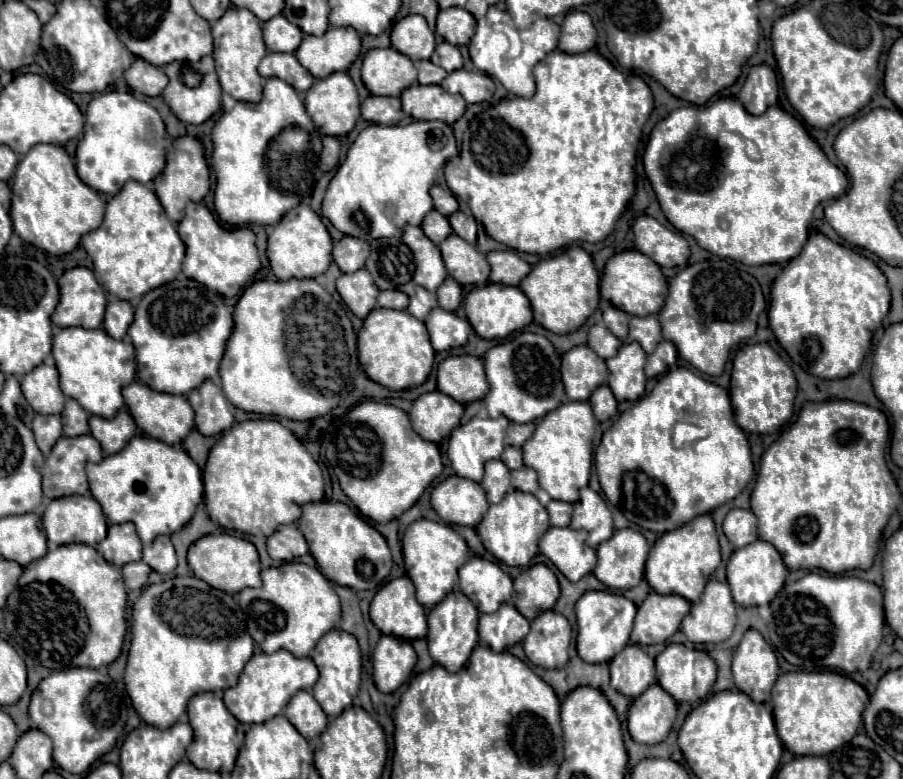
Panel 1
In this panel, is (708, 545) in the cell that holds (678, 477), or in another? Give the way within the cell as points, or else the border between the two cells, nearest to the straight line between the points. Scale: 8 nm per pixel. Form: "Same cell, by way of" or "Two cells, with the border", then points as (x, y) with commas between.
Two cells, with the border (659, 535), (676, 531), (678, 528), (684, 527), (684, 524), (692, 523), (696, 516), (710, 513)

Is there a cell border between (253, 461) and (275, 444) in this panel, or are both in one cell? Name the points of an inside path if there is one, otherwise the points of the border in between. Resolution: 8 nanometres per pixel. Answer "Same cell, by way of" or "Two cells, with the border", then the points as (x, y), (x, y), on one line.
Same cell, by way of (266, 457)

